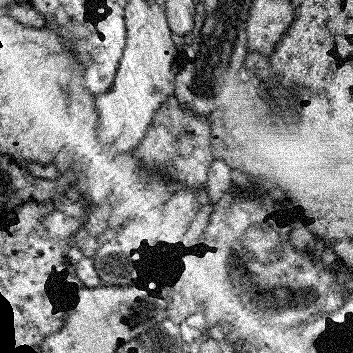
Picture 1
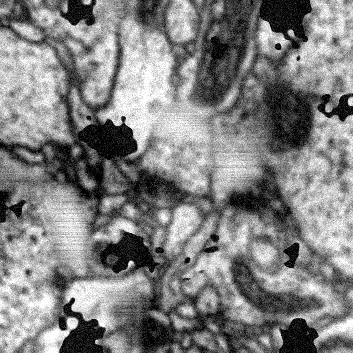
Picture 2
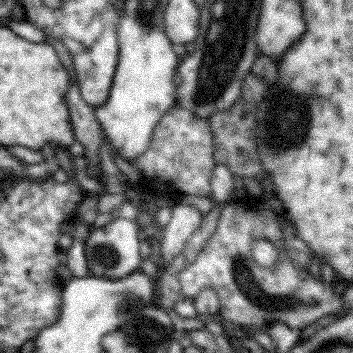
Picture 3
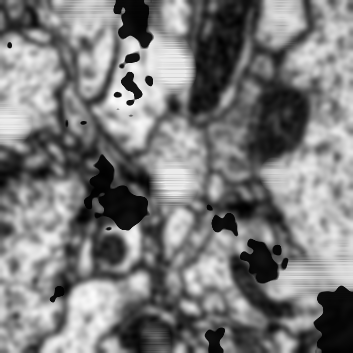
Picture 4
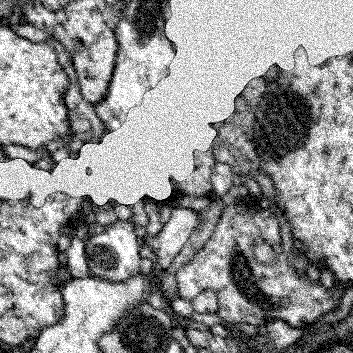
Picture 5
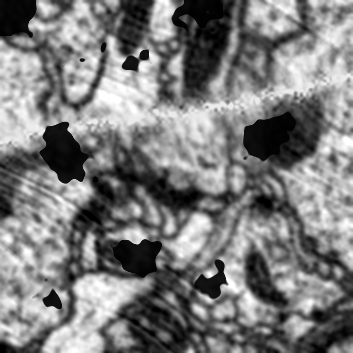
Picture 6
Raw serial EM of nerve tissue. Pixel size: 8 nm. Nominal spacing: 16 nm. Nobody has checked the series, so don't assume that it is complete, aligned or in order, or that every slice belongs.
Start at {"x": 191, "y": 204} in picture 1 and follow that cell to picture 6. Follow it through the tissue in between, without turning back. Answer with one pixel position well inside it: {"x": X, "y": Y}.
{"x": 191, "y": 239}

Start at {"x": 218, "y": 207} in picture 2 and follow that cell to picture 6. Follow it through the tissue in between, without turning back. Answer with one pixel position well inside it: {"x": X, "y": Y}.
{"x": 239, "y": 175}

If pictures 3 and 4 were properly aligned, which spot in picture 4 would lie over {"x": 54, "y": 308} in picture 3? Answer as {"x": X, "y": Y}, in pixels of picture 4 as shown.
{"x": 56, "y": 315}

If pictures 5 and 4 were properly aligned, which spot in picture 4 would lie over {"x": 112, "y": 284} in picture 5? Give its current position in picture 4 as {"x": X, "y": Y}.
{"x": 115, "y": 281}

